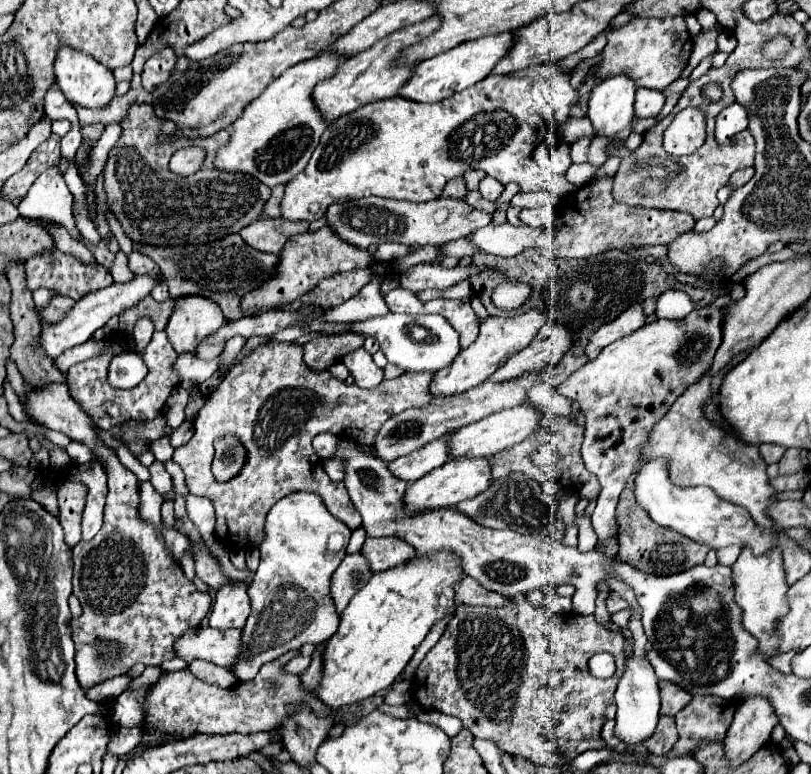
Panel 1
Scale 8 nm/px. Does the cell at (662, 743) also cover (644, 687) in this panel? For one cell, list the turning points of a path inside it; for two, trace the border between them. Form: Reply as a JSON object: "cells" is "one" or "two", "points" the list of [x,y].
{"cells":"two","points":[[642,744],[645,740],[649,739],[649,736],[653,735],[653,732],[655,732],[655,728],[657,727],[660,715]]}

